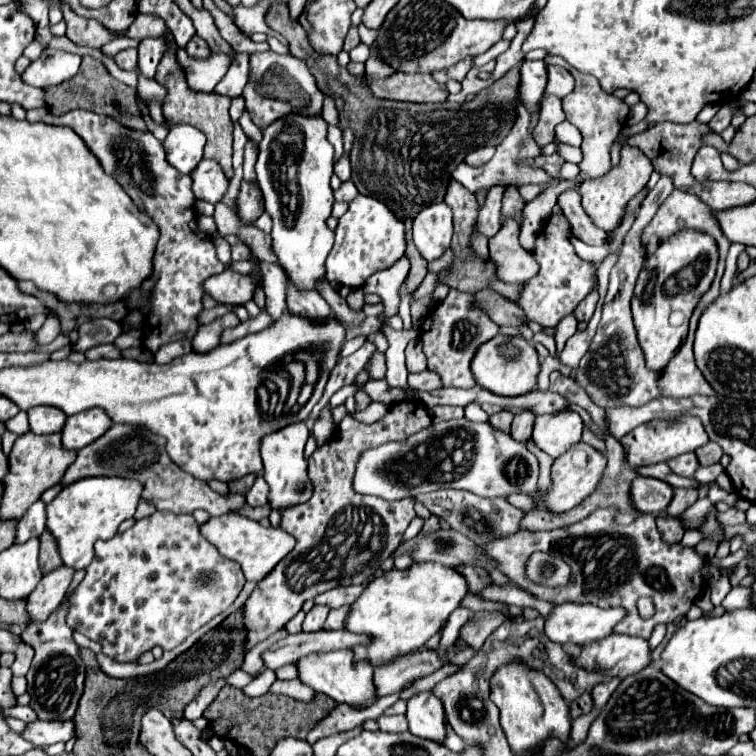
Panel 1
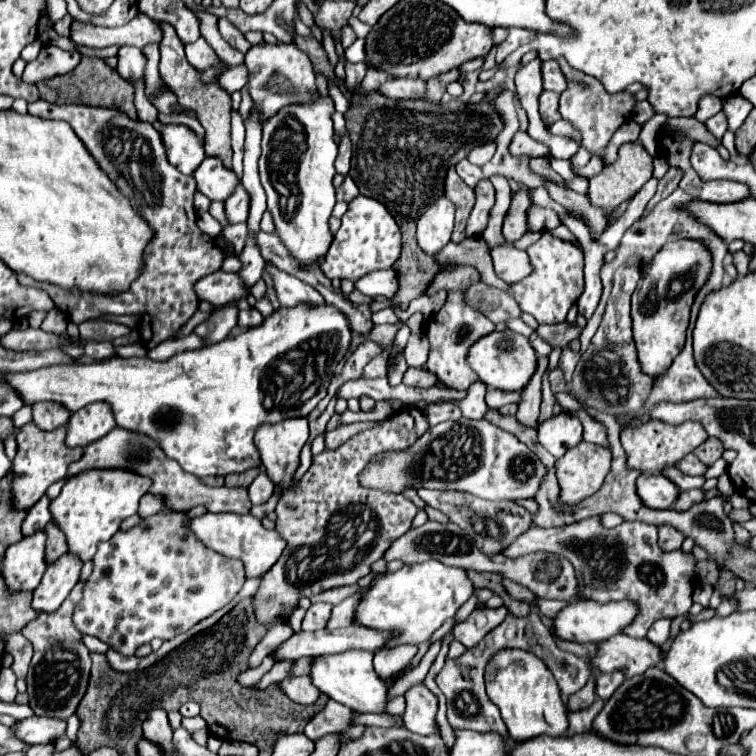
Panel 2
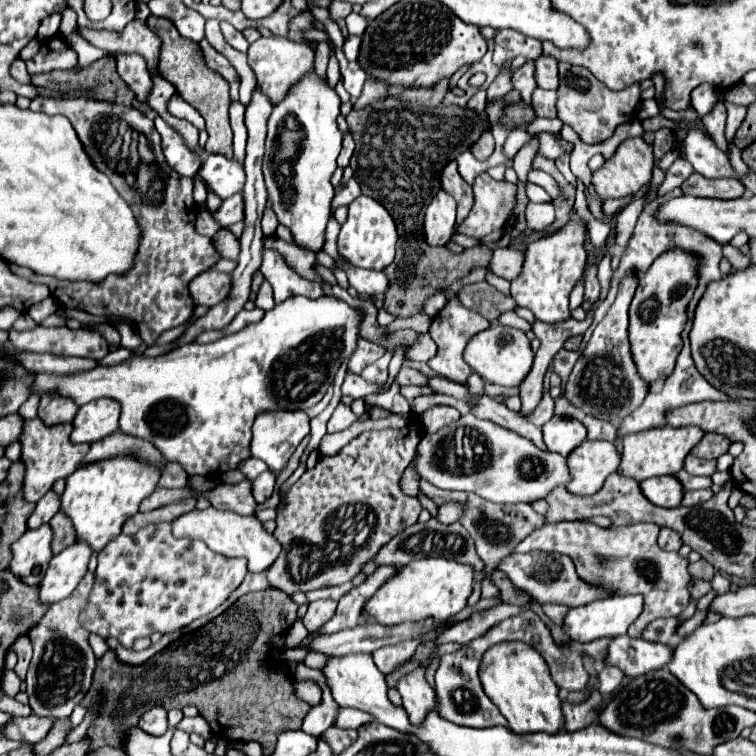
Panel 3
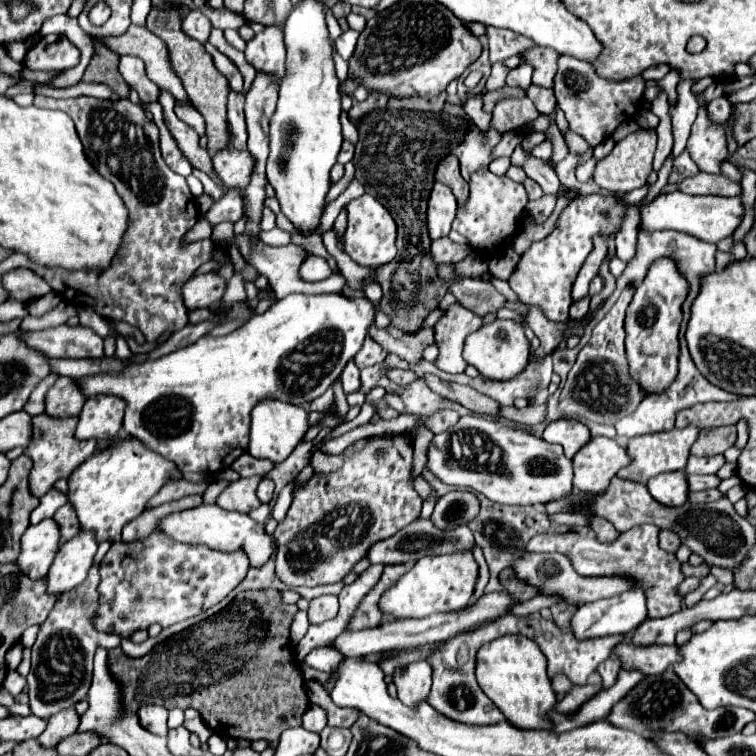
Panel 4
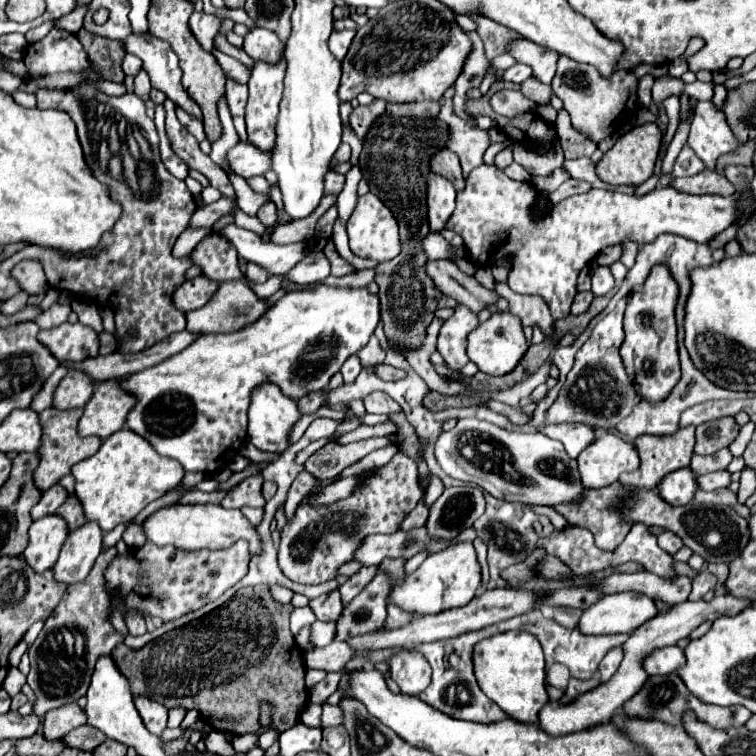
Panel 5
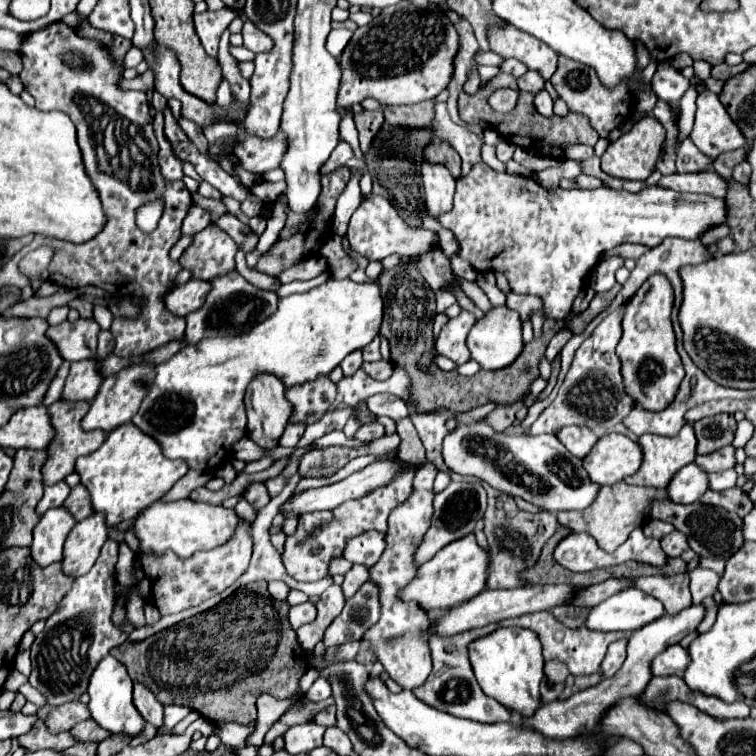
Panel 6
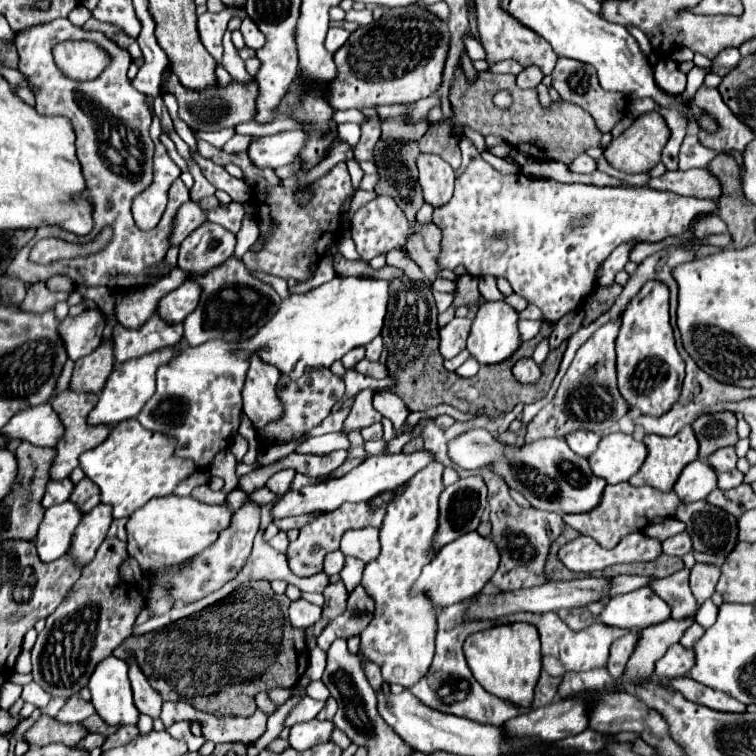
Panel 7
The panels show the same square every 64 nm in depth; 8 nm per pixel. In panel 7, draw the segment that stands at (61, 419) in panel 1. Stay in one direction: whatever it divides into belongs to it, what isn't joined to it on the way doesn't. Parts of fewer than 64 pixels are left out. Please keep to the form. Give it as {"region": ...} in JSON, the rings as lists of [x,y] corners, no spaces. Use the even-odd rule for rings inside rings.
{"region":[[[110,342],[100,344],[92,354],[74,362],[74,372],[70,380],[70,390],[80,392],[100,392],[106,378],[114,368],[114,350]]]}

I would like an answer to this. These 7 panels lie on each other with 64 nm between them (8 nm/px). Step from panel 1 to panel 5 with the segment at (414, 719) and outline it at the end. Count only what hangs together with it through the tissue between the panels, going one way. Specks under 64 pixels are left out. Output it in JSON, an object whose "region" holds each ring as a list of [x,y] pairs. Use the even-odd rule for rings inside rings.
{"region":[[[402,650],[400,654],[392,656],[388,664],[392,680],[400,686],[400,694],[418,696],[418,692],[424,692],[424,688],[428,688],[432,670],[420,652]]]}

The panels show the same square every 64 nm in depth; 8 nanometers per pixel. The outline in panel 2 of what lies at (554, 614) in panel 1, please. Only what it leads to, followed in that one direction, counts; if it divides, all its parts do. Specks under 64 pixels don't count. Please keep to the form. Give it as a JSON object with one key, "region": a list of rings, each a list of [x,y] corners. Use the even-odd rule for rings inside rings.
{"region":[[[580,600],[578,604],[566,604],[566,608],[556,614],[554,624],[552,624],[552,634],[560,640],[570,640],[570,642],[580,642],[580,644],[602,642],[622,632],[622,628],[634,620],[636,610],[638,610],[636,604],[628,600],[608,602],[608,604],[598,604],[594,600]]]}

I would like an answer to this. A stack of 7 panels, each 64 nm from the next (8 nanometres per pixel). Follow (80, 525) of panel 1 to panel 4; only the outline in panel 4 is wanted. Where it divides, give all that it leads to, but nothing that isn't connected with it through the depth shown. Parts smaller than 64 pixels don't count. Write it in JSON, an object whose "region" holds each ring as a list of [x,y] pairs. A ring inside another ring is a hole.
{"region":[[[124,436],[116,440],[110,448],[92,454],[82,462],[68,478],[68,502],[76,510],[80,520],[80,530],[90,530],[96,536],[96,542],[119,542],[122,528],[132,518],[136,518],[146,502],[158,494],[158,490],[170,482],[168,474],[176,468],[170,460],[148,450],[140,440]]]}

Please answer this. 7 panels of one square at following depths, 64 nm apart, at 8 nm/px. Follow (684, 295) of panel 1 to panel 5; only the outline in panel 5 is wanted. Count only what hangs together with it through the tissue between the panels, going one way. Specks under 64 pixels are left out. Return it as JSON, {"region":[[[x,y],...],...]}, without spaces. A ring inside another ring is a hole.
{"region":[[[658,264],[648,274],[646,282],[634,290],[628,298],[624,314],[624,332],[626,340],[620,348],[626,372],[634,382],[638,394],[648,402],[664,400],[676,382],[680,380],[680,362],[678,362],[678,340],[676,340],[676,302],[680,290],[678,284],[668,272],[666,264]]]}

